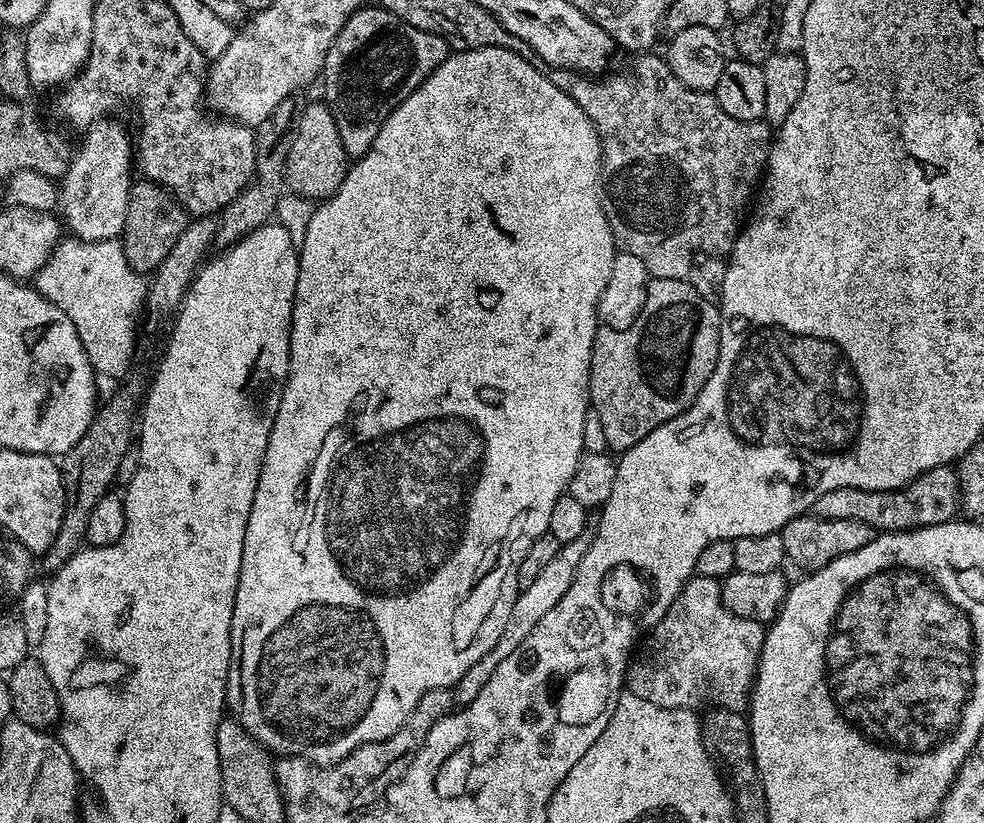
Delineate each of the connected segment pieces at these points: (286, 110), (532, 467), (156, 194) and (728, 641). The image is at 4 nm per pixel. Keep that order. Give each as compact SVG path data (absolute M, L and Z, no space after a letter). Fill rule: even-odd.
M289 98L280 102L278 106L274 107L273 113L254 128L256 134L254 182L249 184L243 192L240 192L234 202L222 209L214 239L217 245L221 244L219 246L221 249L231 248L239 240L261 228L263 224L269 223L273 219L280 197L285 195L284 163L292 145L292 133L296 131L296 117L298 115L298 104L295 104L294 101L295 99Z
M479 48L469 52L453 51L449 54L425 78L422 86L418 86L418 90L414 90L410 98L401 102L380 123L380 129L370 150L366 150L366 154L349 167L336 193L313 207L310 226L306 226L306 238L298 246L300 265L296 283L296 301L292 307L288 380L284 384L284 393L280 399L278 414L274 418L270 442L266 446L258 478L258 490L254 494L254 506L250 506L250 522L246 522L246 542L242 550L242 566L234 598L232 661L228 671L226 701L235 720L263 748L277 757L298 756L301 760L321 766L337 764L342 758L358 750L358 746L390 738L390 734L397 732L402 722L410 718L422 694L426 694L431 688L451 689L462 678L462 674L466 674L466 670L474 666L474 662L486 658L486 654L494 650L494 642L502 638L502 630L506 630L506 618L510 618L510 610L514 610L518 591L518 566L522 566L526 550L530 550L530 546L534 546L537 538L548 531L550 510L554 510L554 502L558 502L558 498L565 495L570 478L584 452L582 422L590 410L588 379L590 354L598 331L596 306L606 282L610 282L618 249L600 201L602 161L596 127L578 106L578 102L574 102L574 98L558 90L558 86L554 86L554 82L550 82L547 75L543 71L539 72L535 66L537 67L531 59L514 54L505 48Z
M137 179L130 190L126 222L122 233L124 257L135 272L151 274L164 261L166 254L170 254L170 246L178 242L178 234L186 230L189 215L176 203L169 193L159 184L150 180Z
M693 575L684 584L678 598L651 632L647 633L642 647L629 659L626 688L646 702L663 708L699 709L699 704L719 706L725 712L743 713L750 703L752 685L756 682L756 665L764 645L765 625L758 620L735 616L720 601L721 581Z

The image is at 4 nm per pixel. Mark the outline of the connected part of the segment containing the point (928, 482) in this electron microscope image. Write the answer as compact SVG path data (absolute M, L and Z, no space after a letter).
M952 466L935 468L918 479L911 480L906 488L894 490L862 490L839 488L826 490L822 498L812 504L811 511L821 520L854 518L854 522L866 522L877 533L909 532L915 528L938 526L953 519L960 508L960 483Z

